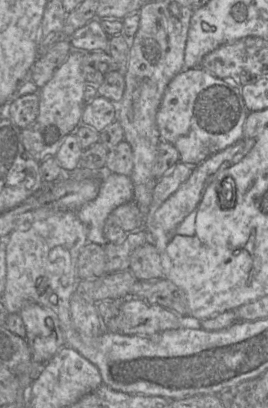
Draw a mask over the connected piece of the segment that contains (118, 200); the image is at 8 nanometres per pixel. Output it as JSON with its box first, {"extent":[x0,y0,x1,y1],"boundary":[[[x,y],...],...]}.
{"extent":[64,167,133,246],"boundary":[[[79,167],[74,171],[65,172],[64,177],[100,179],[100,190],[97,197],[76,210],[75,213],[86,226],[89,243],[101,246],[108,244],[104,235],[105,222],[114,209],[133,200],[133,182],[126,175],[106,170],[85,170]]]}

